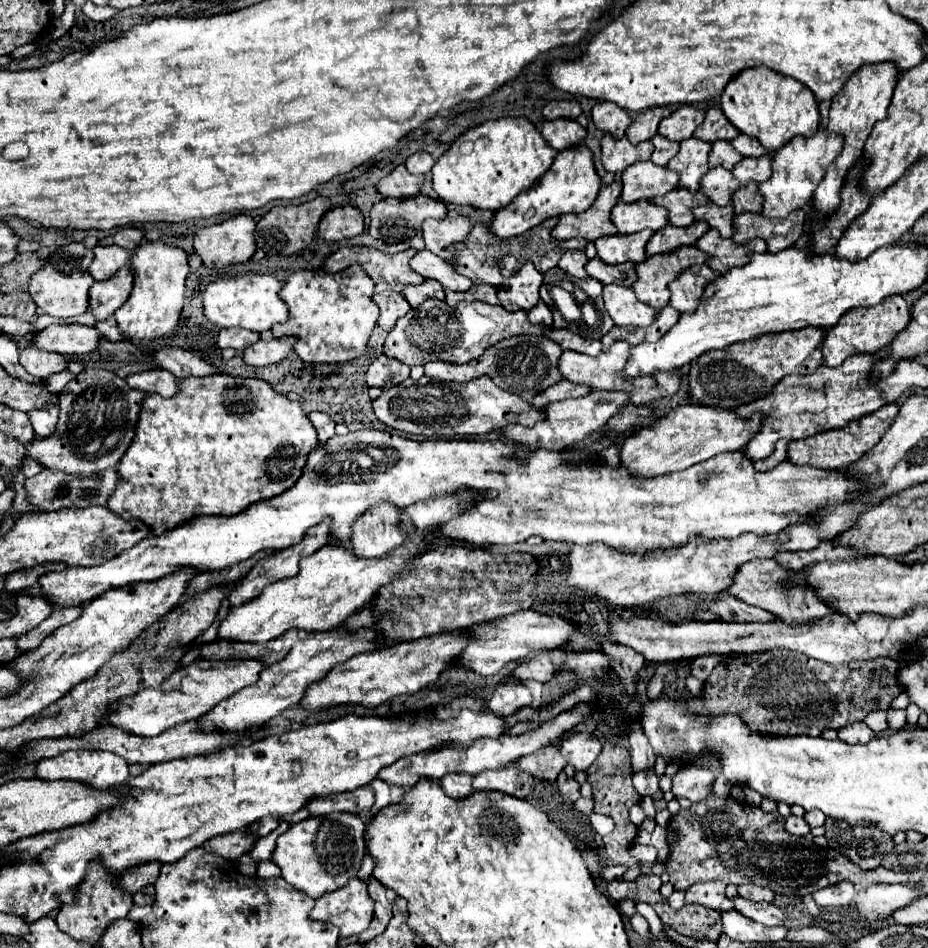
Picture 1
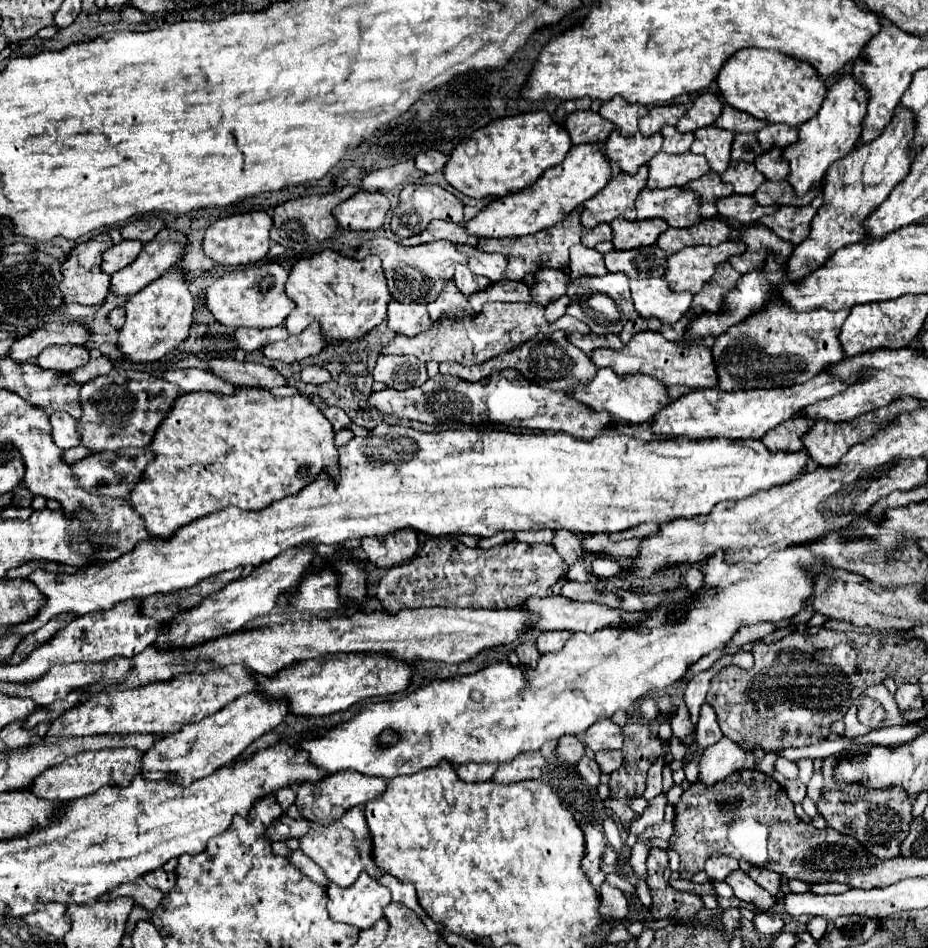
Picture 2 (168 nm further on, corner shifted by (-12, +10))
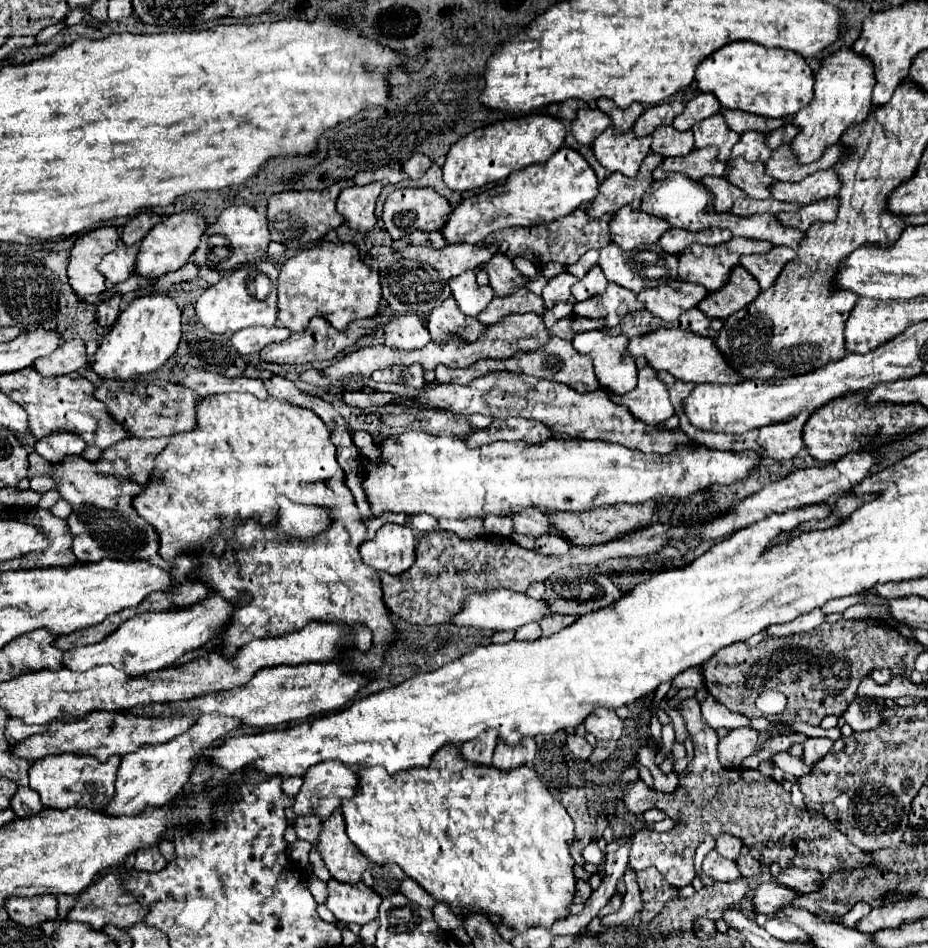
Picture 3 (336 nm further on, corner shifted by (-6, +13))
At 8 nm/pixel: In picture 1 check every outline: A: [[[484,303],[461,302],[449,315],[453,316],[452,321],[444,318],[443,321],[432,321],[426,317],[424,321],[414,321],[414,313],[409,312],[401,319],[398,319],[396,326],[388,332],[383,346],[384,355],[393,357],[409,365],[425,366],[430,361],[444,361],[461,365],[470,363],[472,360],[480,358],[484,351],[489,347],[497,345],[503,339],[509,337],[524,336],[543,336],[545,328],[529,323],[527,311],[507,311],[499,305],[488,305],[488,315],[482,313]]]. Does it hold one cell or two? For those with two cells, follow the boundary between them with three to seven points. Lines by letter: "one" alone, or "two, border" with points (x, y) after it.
A: one

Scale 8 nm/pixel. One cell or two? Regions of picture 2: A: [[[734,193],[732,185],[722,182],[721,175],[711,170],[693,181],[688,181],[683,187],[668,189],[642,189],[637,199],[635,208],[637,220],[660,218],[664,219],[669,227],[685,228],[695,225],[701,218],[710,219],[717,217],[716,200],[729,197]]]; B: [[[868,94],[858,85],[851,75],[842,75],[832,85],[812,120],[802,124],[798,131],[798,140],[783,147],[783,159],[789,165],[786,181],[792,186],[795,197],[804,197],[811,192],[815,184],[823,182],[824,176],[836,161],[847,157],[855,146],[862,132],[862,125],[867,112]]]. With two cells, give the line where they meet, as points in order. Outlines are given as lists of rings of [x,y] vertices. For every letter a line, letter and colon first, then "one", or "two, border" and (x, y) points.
A: two, border (682, 187), (691, 190), (698, 197), (699, 215), (701, 217)
B: one

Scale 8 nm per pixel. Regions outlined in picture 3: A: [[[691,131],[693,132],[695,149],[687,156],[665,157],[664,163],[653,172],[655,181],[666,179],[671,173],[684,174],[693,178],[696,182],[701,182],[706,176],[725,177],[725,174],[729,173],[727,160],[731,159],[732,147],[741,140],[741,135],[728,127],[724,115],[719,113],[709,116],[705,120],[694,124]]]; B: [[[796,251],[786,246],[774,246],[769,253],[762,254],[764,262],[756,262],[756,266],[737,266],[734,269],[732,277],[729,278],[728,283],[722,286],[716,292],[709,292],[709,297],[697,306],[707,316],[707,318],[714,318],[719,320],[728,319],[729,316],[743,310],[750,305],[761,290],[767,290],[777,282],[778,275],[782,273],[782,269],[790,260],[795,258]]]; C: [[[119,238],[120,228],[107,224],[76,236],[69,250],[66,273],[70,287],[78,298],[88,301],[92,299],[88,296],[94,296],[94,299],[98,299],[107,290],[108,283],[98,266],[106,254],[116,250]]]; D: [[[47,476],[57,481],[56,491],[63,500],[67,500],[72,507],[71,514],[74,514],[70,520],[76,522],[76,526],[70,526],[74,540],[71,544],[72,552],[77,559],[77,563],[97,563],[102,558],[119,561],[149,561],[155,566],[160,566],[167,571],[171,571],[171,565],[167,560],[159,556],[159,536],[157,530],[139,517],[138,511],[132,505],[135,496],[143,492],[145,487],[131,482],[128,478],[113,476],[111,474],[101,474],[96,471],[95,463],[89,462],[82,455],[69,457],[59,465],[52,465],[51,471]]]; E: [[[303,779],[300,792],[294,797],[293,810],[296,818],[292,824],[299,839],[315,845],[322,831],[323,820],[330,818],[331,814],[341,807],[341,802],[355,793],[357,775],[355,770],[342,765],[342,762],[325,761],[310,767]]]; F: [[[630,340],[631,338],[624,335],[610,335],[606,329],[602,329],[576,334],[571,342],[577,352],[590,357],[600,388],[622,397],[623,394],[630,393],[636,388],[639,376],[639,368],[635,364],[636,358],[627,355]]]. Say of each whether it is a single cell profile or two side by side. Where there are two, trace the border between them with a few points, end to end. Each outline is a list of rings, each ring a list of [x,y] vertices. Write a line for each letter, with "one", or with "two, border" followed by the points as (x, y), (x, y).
A: two, border (695, 149), (707, 145), (715, 145), (718, 150), (717, 156), (726, 162)
B: two, border (745, 267), (758, 282), (761, 289)
C: one
D: one
E: two, border (296, 817), (313, 814), (323, 819)
F: one

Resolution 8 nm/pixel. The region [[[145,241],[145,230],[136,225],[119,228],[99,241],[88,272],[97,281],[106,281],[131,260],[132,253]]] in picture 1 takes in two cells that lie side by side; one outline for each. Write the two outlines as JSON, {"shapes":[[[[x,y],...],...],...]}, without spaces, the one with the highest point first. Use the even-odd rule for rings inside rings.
{"shapes":[[[[136,225],[119,228],[112,235],[106,236],[99,241],[101,246],[118,245],[134,253],[135,250],[145,241],[145,230],[137,228]]],[[[118,245],[101,246],[94,249],[94,260],[88,266],[88,272],[97,281],[106,281],[131,260],[132,253]]]]}

